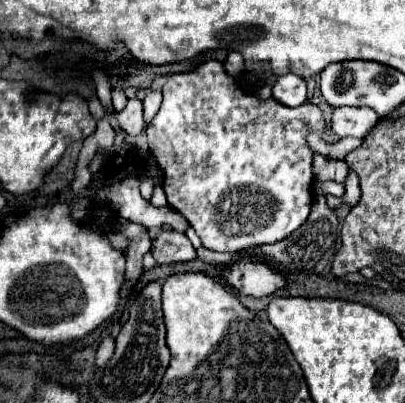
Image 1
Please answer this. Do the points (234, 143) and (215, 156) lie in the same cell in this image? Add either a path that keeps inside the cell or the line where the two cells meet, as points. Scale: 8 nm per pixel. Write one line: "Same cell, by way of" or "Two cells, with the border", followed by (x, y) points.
Same cell, by way of (223, 148)

